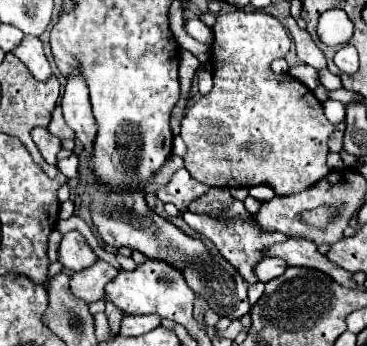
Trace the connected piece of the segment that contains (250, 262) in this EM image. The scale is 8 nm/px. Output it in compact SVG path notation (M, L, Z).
M186 211L186 213L182 215L182 219L184 219L196 233L204 235L206 239L210 239L210 241L216 245L216 249L236 267L236 271L238 271L248 283L256 283L256 279L254 279L254 275L252 275L252 267L260 261L260 249L270 247L270 245L274 245L274 243L280 243L280 241L286 241L286 239L288 239L284 233L276 233L276 231L266 231L266 229L262 229L256 221L252 221L252 223L244 223L244 221L240 221L240 219L214 221L214 219L210 219L210 217L206 217L206 215L196 215L196 213L190 213L190 211Z

